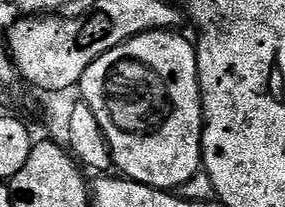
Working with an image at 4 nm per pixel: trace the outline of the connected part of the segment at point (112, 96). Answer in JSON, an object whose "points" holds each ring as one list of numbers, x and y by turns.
{"points":[[175,30,143,32,132,40,126,40,121,46,101,54,101,58,97,58,97,62,93,62,93,66,89,66,89,70,85,70,85,74,77,85,78,91,83,91,82,103,87,104,89,110,93,110,93,114,97,114,97,122,101,122,101,130,111,147,114,167,128,180,136,180,145,186,153,186,164,190,178,190,182,184,189,182,189,178,193,178,193,174,200,172,203,166,203,99,201,98,201,86,199,85,196,45,192,41,190,44,185,37,179,35,183,34]]}

